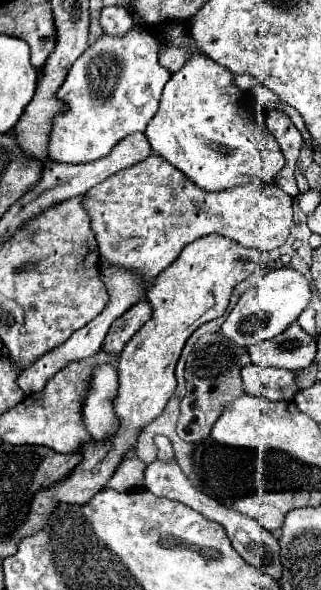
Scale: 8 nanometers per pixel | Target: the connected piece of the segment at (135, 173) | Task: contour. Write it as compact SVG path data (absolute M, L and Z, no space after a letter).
M150 155L138 165L132 165L130 169L122 169L110 179L104 179L102 183L94 185L90 191L84 193L82 205L90 215L90 227L96 235L100 255L118 267L126 267L144 275L148 283L152 283L154 277L160 271L164 271L188 243L196 241L198 237L218 233L238 241L244 247L270 251L286 243L288 229L292 225L292 197L284 193L280 187L254 179L252 183L234 187L230 191L206 193L200 191L182 171L166 163L166 159L162 159L160 155Z

